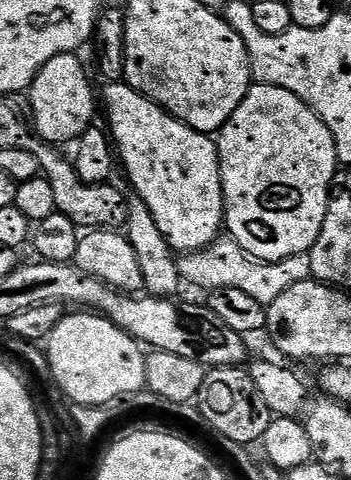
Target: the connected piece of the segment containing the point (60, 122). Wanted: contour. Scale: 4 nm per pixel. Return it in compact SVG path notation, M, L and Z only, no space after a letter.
M78 54L55 57L31 82L29 96L31 95L31 111L35 114L33 131L45 143L63 145L59 143L69 142L70 144L78 140L79 136L92 126L94 119L91 118L95 115L95 107L97 111L97 95L96 92L95 95L91 92L87 71L79 58Z

